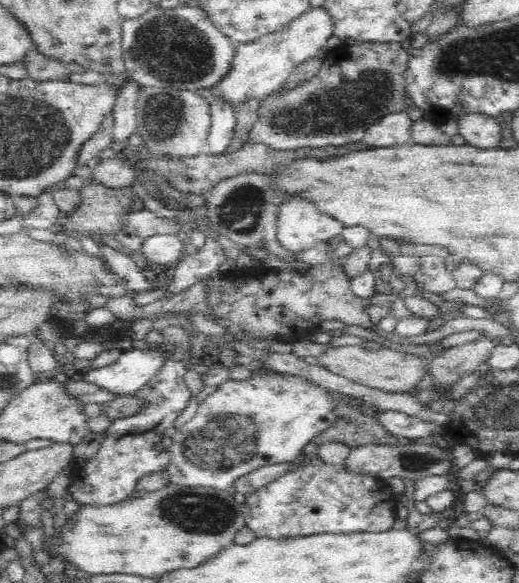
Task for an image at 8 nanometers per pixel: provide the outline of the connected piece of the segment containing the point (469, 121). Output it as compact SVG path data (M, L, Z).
M462 116L459 134L474 148L498 148L502 142L503 122L490 116Z

